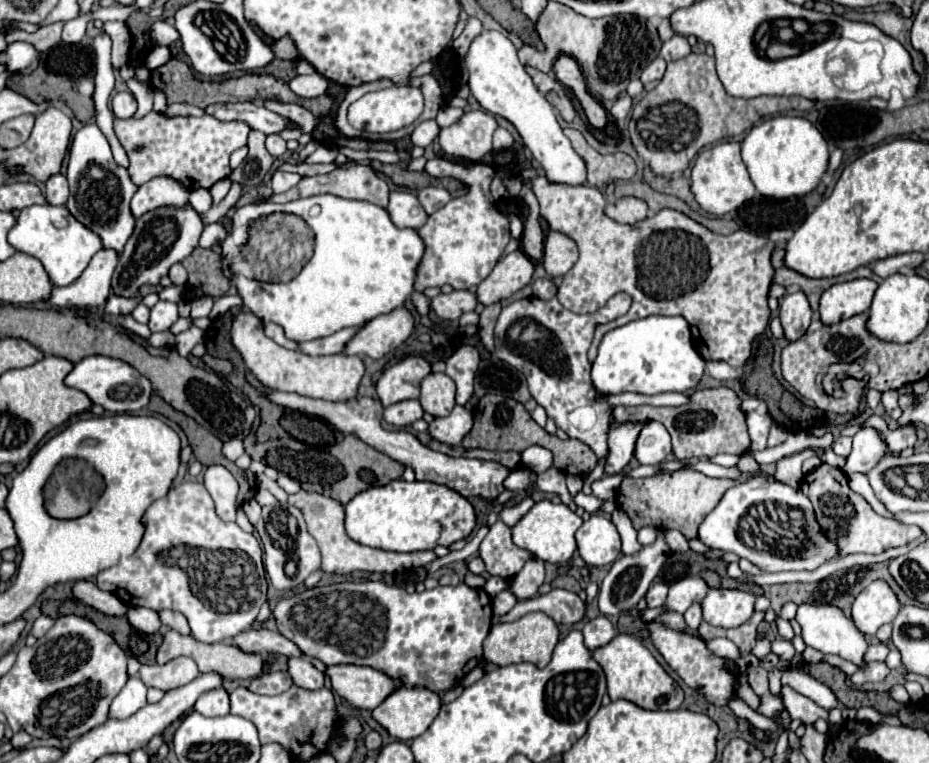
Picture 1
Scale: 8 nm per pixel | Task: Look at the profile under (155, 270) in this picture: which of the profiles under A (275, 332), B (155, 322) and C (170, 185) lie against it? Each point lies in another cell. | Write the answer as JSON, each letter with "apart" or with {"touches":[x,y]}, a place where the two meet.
{"A":"apart","B":"apart","C":{"touches":[163,206]}}

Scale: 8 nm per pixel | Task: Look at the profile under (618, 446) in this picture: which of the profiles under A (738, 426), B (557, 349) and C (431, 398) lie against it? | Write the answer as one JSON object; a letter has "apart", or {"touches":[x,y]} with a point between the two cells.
{"A":{"touches":[626,422]},"B":{"touches":[607,443]},"C":"apart"}

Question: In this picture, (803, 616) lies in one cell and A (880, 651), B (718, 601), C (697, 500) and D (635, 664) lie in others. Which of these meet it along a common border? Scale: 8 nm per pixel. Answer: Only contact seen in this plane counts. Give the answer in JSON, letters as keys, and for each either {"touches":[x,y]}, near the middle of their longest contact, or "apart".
{"A":{"touches":[864,653]},"B":"apart","C":"apart","D":"apart"}

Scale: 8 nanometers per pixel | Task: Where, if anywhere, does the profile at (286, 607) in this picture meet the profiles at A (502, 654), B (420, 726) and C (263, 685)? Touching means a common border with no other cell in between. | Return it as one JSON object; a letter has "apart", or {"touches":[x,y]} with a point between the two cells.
{"A":{"touches":[483,642]},"B":{"touches":[423,686]},"C":"apart"}

